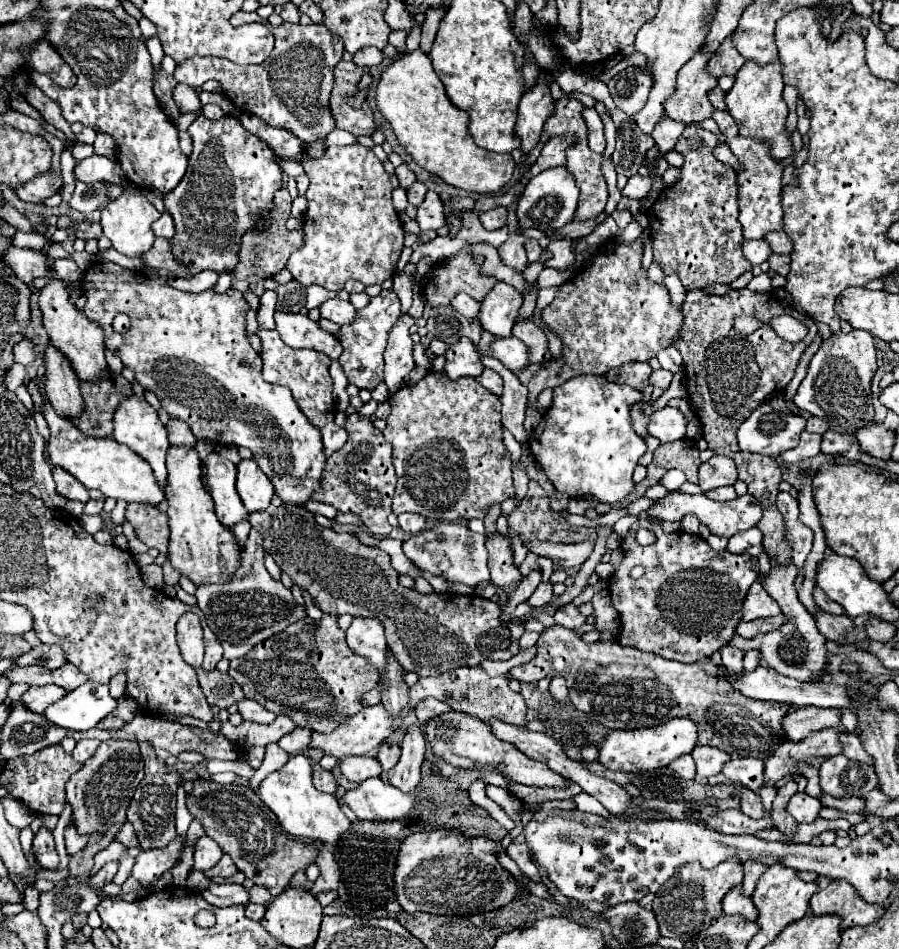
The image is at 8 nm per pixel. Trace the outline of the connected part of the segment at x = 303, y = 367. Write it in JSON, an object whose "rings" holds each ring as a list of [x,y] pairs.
{"rings":[[[261,328],[259,338],[263,342],[261,358],[263,358],[263,378],[265,378],[265,382],[287,386],[293,392],[293,398],[297,400],[301,412],[321,432],[325,456],[331,456],[347,440],[347,432],[343,428],[337,428],[337,424],[333,422],[333,418],[335,418],[335,400],[331,396],[331,388],[333,388],[333,382],[331,382],[331,376],[329,376],[331,360],[323,354],[313,352],[313,350],[293,350],[293,348],[285,346],[281,342],[277,330],[263,330]]]}

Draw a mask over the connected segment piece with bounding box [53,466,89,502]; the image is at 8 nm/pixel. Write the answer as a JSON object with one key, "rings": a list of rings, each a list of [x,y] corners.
{"rings":[[[53,466],[53,480],[61,496],[69,500],[79,500],[79,502],[89,500],[89,492],[85,490],[85,486],[81,486],[81,482],[77,482],[69,472],[61,470],[61,466]]]}

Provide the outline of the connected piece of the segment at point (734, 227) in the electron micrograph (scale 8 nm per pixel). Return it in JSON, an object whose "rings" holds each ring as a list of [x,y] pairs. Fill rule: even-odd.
{"rings":[[[689,124],[689,126],[685,126],[685,130],[683,130],[683,134],[681,134],[681,138],[677,140],[677,144],[675,144],[675,150],[677,152],[681,152],[683,154],[683,166],[681,166],[681,180],[677,180],[673,186],[667,186],[667,188],[663,188],[661,190],[661,194],[659,194],[659,198],[653,202],[653,206],[647,210],[647,218],[649,218],[649,228],[651,228],[651,240],[653,240],[653,256],[655,256],[655,260],[661,264],[661,268],[663,268],[663,274],[665,276],[669,276],[669,274],[677,274],[679,278],[681,278],[681,282],[683,282],[683,286],[687,288],[687,290],[703,290],[703,288],[707,288],[707,286],[713,286],[713,284],[731,284],[733,280],[737,280],[741,274],[745,274],[747,270],[751,270],[751,262],[743,256],[743,250],[741,250],[741,240],[743,240],[743,226],[741,226],[741,222],[739,222],[739,204],[737,204],[737,174],[735,174],[735,170],[733,168],[729,168],[729,166],[725,166],[725,164],[721,164],[715,156],[713,156],[713,148],[719,144],[719,140],[717,140],[717,136],[715,134],[711,134],[711,132],[707,132],[707,130],[703,130],[701,126],[697,126],[697,124]],[[683,134],[685,134],[685,138],[689,136],[689,134],[699,134],[701,138],[703,138],[703,148],[701,150],[689,150],[689,146],[687,146],[687,140],[683,138]]]}

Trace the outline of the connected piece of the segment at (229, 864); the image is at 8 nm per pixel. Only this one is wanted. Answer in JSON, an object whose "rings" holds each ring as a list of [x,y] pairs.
{"rings":[[[225,854],[213,868],[209,868],[207,872],[205,872],[205,876],[207,878],[213,878],[213,876],[223,876],[223,878],[229,878],[229,876],[233,876],[237,872],[237,868],[235,868],[235,864],[233,864],[233,860]]]}

